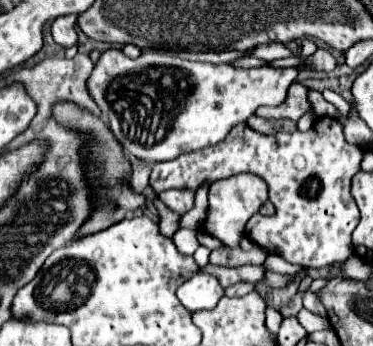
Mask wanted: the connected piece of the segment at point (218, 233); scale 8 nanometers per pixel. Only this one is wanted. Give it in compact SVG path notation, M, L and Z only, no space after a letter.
M242 173L238 177L228 177L226 181L214 181L208 191L208 211L206 219L200 225L200 231L220 239L226 247L238 247L244 237L244 227L248 219L258 213L258 209L268 201L266 183L260 177Z

